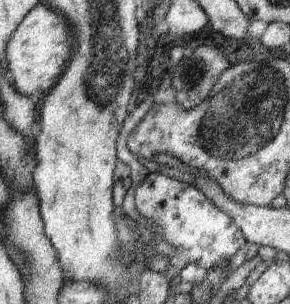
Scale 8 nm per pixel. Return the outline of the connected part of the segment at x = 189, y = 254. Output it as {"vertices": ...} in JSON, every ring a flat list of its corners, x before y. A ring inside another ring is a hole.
{"vertices":[[150,173,138,185,134,192,135,205,140,213,140,219,150,220,162,227,166,241,176,247,176,251,169,259,169,267,162,273,171,281,188,263,197,263,209,270,222,261,228,262,242,247,244,243,250,247,245,239,245,232,237,223,226,215,201,189,194,184,188,184,174,177]]}

